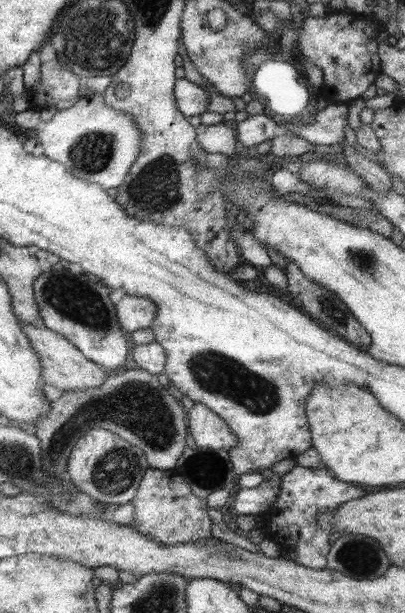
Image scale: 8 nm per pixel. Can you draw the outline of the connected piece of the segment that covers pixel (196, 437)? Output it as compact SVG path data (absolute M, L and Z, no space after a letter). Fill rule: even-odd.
M199 402L194 403L192 409L187 411L187 421L189 422L192 445L197 450L222 449L228 452L237 445L237 437L233 434L233 431L229 429L228 423L226 423L216 411L210 410L209 407Z

